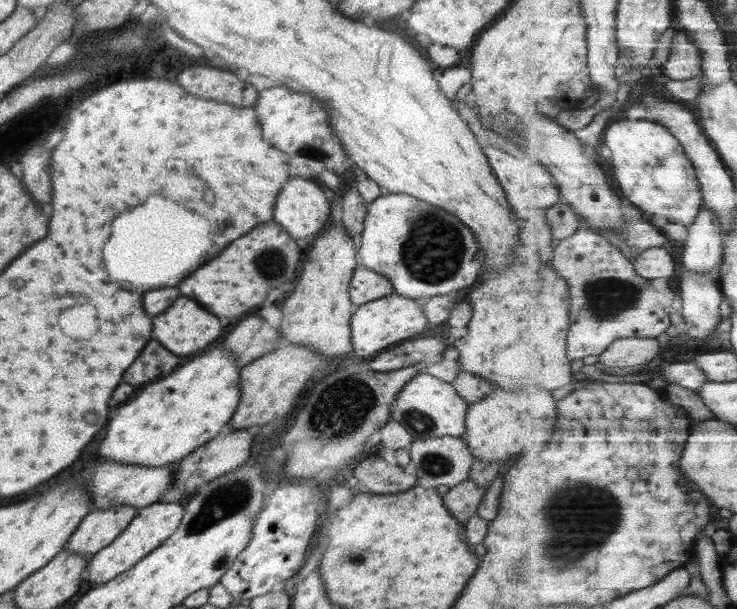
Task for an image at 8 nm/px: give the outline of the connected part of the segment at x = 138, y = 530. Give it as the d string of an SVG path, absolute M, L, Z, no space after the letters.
M158 502L138 509L128 527L110 542L110 545L102 548L89 560L88 580L101 585L132 568L152 550L159 548L169 536L172 536L172 533L178 529L183 515L184 510L179 502Z

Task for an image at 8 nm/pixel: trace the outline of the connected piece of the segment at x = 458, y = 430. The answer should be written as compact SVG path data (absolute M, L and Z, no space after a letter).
M424 371L413 376L390 404L391 418L399 422L414 441L441 436L462 438L468 407L467 402L457 394L453 383L444 382Z

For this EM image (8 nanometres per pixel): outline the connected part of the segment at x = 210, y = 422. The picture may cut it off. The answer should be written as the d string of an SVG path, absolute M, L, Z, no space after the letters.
M211 346L198 353L196 358L188 358L186 366L177 366L174 372L162 380L144 386L140 394L118 408L116 416L108 422L106 440L102 440L102 458L107 461L139 464L140 466L166 466L177 463L188 456L195 448L210 442L220 435L222 428L229 423L240 402L240 368L235 363L235 354L218 346Z

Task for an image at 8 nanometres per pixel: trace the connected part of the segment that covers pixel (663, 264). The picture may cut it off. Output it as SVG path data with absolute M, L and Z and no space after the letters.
M669 246L646 250L636 260L636 270L646 278L674 277L678 265L674 256L670 254Z

